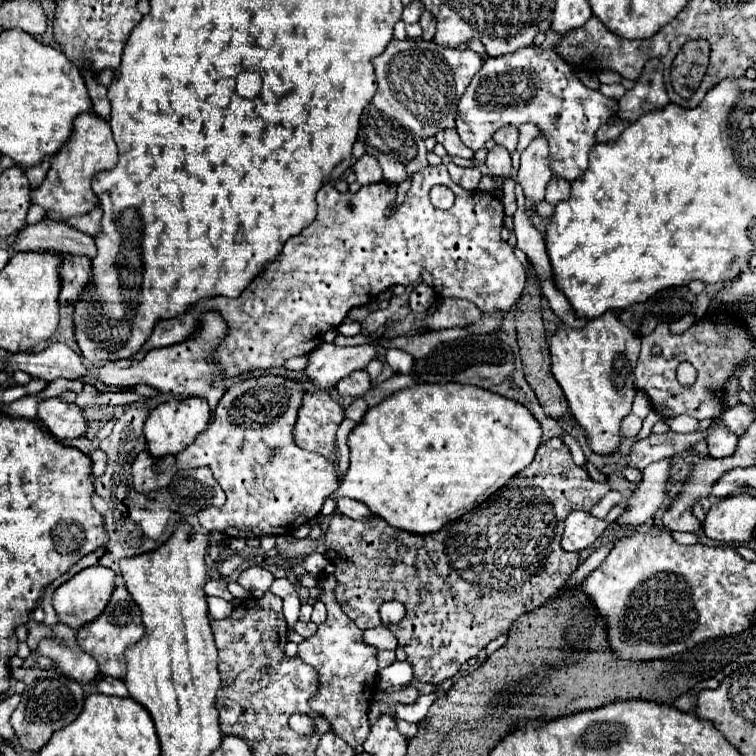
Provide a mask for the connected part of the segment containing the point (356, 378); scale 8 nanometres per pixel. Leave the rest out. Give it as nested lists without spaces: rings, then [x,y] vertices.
[[[355,370],[353,374],[349,374],[337,382],[337,392],[343,398],[365,396],[369,388],[371,388],[371,380],[369,380],[369,374],[365,370]]]

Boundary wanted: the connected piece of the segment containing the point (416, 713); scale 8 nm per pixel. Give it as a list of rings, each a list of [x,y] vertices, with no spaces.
[[[438,691],[437,693],[431,693],[429,695],[421,695],[417,698],[417,702],[413,704],[397,704],[395,706],[395,716],[397,718],[403,718],[407,722],[413,722],[413,724],[419,724],[425,716],[427,716],[427,710],[431,706],[431,702],[439,696],[443,696],[444,691]]]

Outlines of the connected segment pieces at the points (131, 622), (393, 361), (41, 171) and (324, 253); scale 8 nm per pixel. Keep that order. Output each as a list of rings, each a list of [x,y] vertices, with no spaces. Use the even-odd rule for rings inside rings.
[[[125,586],[115,588],[107,608],[89,624],[81,626],[77,630],[77,640],[79,646],[83,646],[83,650],[87,650],[89,654],[93,654],[93,658],[99,662],[99,670],[101,674],[111,674],[113,678],[125,678],[125,658],[123,652],[129,644],[135,644],[139,638],[143,636],[143,624],[141,624],[141,612],[137,608],[137,604],[133,602],[133,598],[129,596],[129,592],[125,590]]]
[[[389,348],[385,358],[387,358],[389,366],[391,366],[395,372],[411,372],[411,368],[413,368],[413,356],[407,354],[407,352],[403,352],[403,350]]]
[[[45,160],[41,166],[33,166],[33,168],[25,170],[25,174],[27,174],[29,182],[31,182],[31,188],[39,188],[41,186],[41,182],[45,180],[47,170],[49,170],[49,160]]]
[[[447,164],[441,166],[427,166],[425,170],[417,172],[413,176],[413,184],[423,184],[423,206],[419,200],[413,204],[413,234],[401,234],[403,232],[403,222],[399,216],[385,216],[385,210],[393,204],[395,200],[395,188],[387,182],[377,182],[369,186],[361,186],[359,192],[337,192],[333,184],[325,184],[317,192],[317,204],[319,212],[317,218],[297,236],[289,238],[281,250],[281,254],[271,260],[261,274],[253,278],[253,282],[241,292],[237,298],[227,298],[227,296],[211,296],[211,298],[201,298],[197,306],[193,304],[185,314],[179,314],[175,318],[167,320],[157,320],[153,334],[149,340],[135,352],[133,360],[141,360],[151,348],[161,348],[161,346],[171,346],[173,342],[185,340],[193,328],[197,326],[201,314],[205,310],[219,310],[223,318],[229,324],[229,336],[225,342],[219,346],[215,352],[213,360],[219,362],[219,366],[225,368],[225,374],[237,376],[241,372],[249,372],[255,368],[271,368],[271,366],[281,366],[285,360],[293,356],[303,356],[315,346],[323,342],[323,334],[327,330],[337,328],[347,312],[353,306],[363,306],[373,302],[383,290],[395,286],[395,284],[415,284],[421,276],[421,272],[429,272],[435,280],[435,294],[439,298],[465,298],[473,302],[483,314],[507,314],[511,306],[519,300],[523,294],[523,286],[527,282],[525,270],[521,262],[515,256],[515,248],[501,238],[501,228],[503,228],[503,204],[489,192],[467,192],[461,186],[457,186],[449,172]],[[435,184],[445,184],[455,192],[455,206],[449,210],[437,210],[429,202],[429,188]],[[447,220],[445,228],[445,238],[443,238],[443,222]]]

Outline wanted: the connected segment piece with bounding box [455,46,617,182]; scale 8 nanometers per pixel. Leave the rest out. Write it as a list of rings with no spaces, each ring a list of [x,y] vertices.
[[[529,46],[525,50],[517,50],[513,54],[503,54],[501,58],[487,58],[481,70],[473,76],[467,86],[459,106],[457,106],[457,132],[467,148],[473,152],[485,148],[485,142],[493,138],[493,134],[503,126],[521,126],[525,122],[535,124],[539,132],[547,138],[549,144],[549,160],[551,170],[559,178],[573,182],[587,170],[587,154],[595,144],[595,132],[603,126],[613,114],[617,114],[617,100],[603,96],[599,90],[587,88],[573,72],[567,62],[557,56],[553,50],[543,50],[537,46]]]

